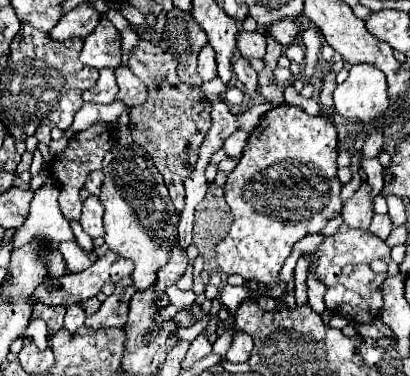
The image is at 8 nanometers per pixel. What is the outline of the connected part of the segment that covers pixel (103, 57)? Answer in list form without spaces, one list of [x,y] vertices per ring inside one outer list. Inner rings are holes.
[[[103,19],[97,29],[83,39],[83,49],[79,59],[95,69],[111,67],[117,69],[121,65],[121,43],[119,43],[119,31]]]

